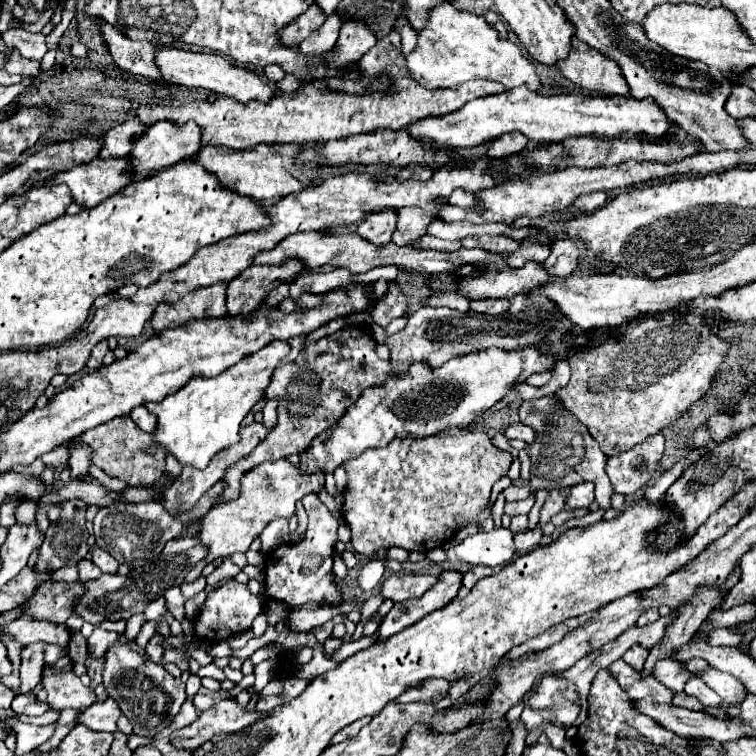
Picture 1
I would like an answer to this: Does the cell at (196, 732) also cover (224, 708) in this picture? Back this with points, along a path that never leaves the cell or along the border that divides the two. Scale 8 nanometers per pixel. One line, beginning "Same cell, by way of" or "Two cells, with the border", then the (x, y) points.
Same cell, by way of (195, 725), (214, 721), (219, 713)

